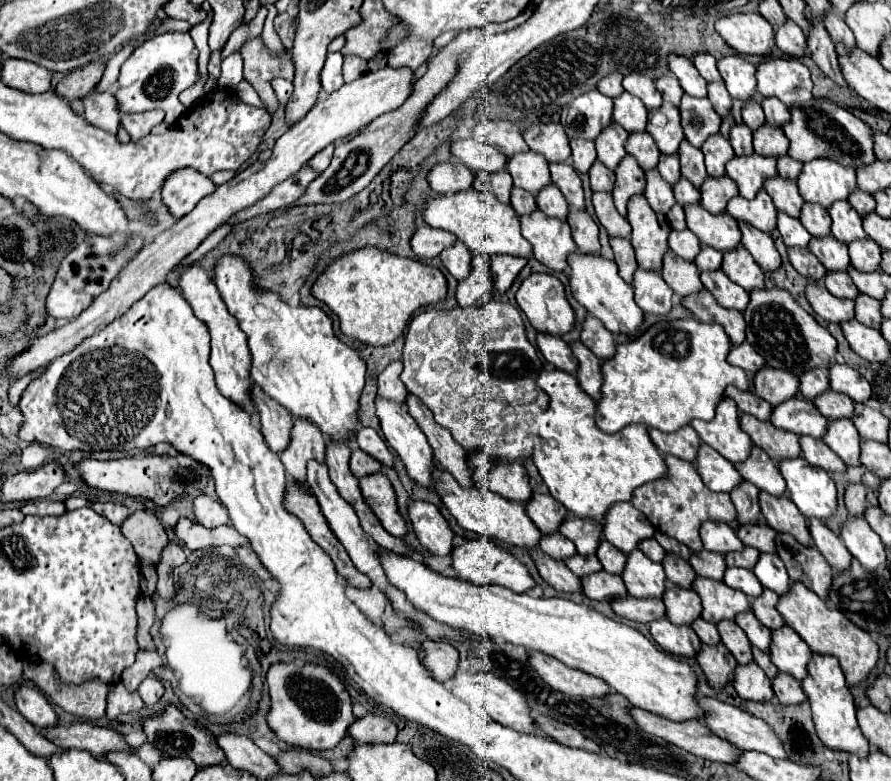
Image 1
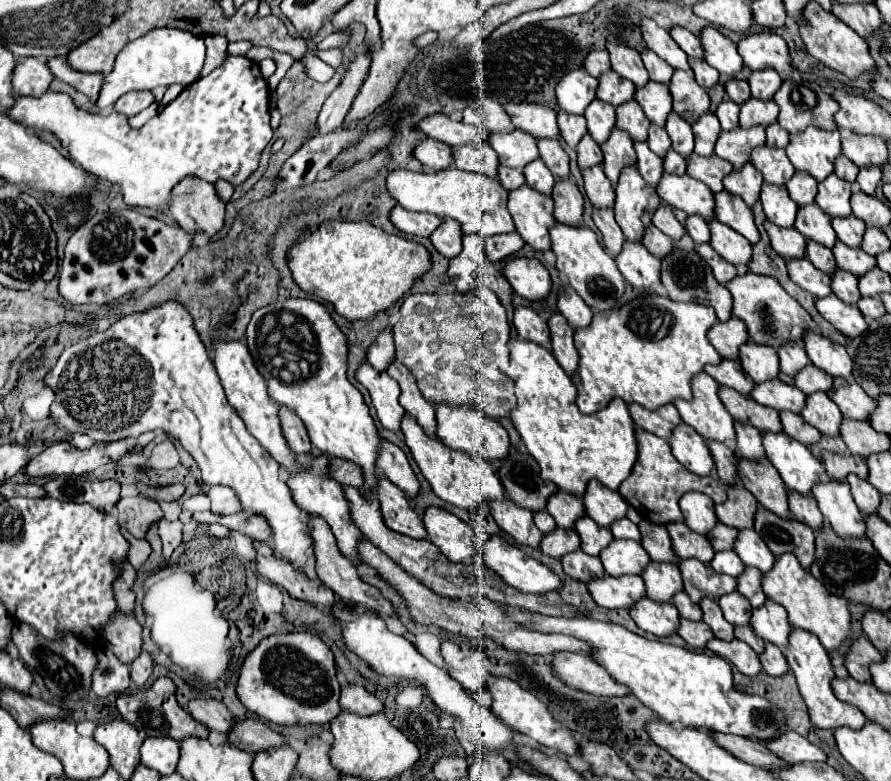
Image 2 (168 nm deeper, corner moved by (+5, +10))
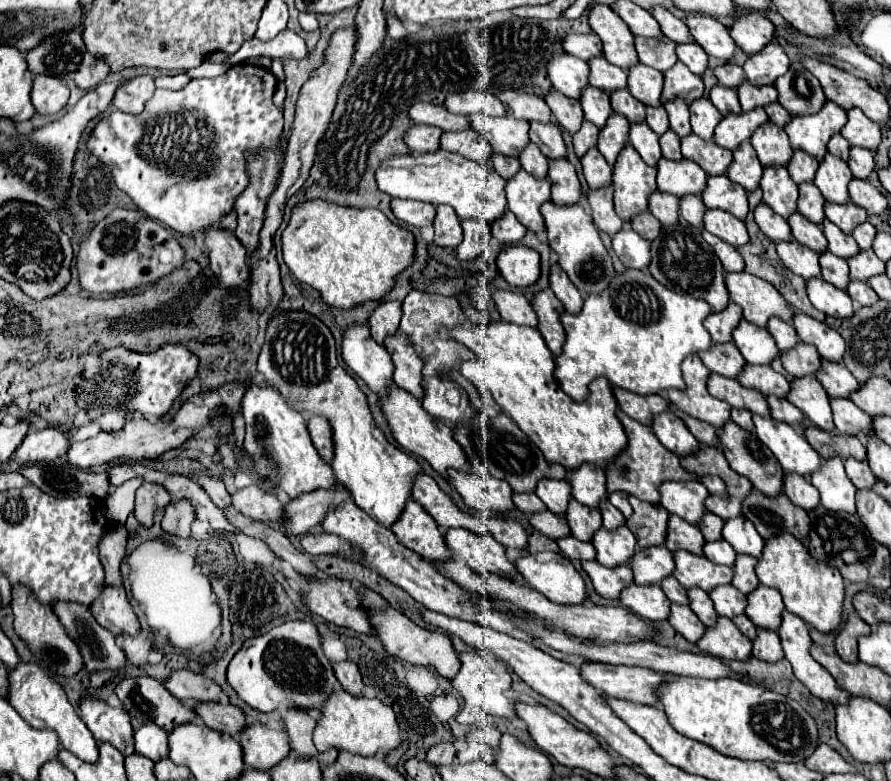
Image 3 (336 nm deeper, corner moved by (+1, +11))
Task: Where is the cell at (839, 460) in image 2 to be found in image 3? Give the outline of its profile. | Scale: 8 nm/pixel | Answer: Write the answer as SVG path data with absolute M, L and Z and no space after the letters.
M807 427L805 439L823 459L841 455L843 459L853 457L858 461L866 460L866 447L855 436L835 435L829 431L825 433L819 427Z

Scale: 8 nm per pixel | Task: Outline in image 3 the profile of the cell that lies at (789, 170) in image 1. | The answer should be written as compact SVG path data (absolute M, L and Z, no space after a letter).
M769 103L769 107L763 107L763 109L769 115L769 119L779 127L785 127L785 123L789 121L789 113L779 103Z

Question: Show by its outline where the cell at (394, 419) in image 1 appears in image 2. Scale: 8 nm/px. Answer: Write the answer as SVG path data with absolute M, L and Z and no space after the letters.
M363 362L357 370L357 380L369 390L377 418L383 428L399 434L405 410L399 404L399 384L387 376L387 372L377 372L371 364Z

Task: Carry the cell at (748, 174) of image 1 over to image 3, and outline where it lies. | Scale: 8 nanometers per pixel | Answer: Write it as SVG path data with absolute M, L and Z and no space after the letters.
M759 107L759 109L753 109L749 113L737 113L737 115L725 115L719 125L715 127L715 137L713 141L717 141L717 145L725 147L725 149L737 149L741 141L747 141L751 139L753 131L765 123L769 117L765 115L765 111Z

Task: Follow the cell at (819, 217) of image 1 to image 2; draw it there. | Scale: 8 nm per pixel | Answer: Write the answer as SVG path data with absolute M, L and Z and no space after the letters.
M795 172L795 176L787 182L787 192L793 198L793 202L797 206L805 206L805 204L815 204L815 196L817 196L817 182L813 180L813 176L805 174L805 172Z

